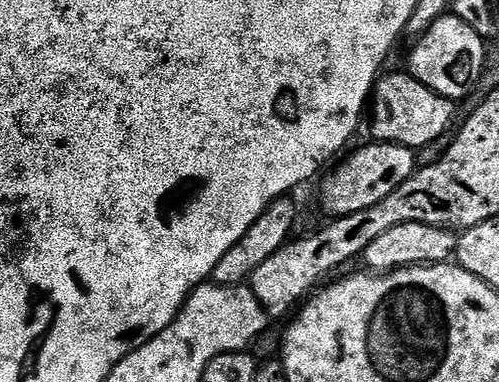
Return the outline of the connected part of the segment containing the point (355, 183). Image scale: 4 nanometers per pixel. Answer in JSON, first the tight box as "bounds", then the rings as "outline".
{"bounds":[323,141,417,216],"outline":[[[372,141],[370,145],[361,147],[356,154],[348,153],[342,159],[343,167],[333,171],[324,180],[323,206],[332,210],[332,215],[342,216],[373,208],[373,204],[381,204],[381,200],[385,200],[389,192],[397,192],[397,188],[401,188],[405,180],[414,176],[417,161],[415,162],[416,151],[412,147],[377,141]]]}

